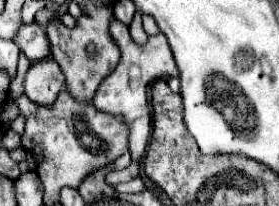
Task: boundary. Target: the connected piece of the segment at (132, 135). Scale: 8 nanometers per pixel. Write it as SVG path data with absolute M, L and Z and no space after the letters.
M111 19L111 37L115 39L115 43L121 49L121 61L115 67L115 71L105 77L95 93L93 105L103 111L103 113L111 113L119 119L123 119L129 127L129 151L133 161L139 161L145 153L149 138L151 135L152 115L147 102L147 85L151 85L155 79L171 79L171 77L179 77L171 47L167 43L167 39L163 37L163 33L151 35L149 41L145 45L137 45L131 35L127 25L123 25L117 19Z

